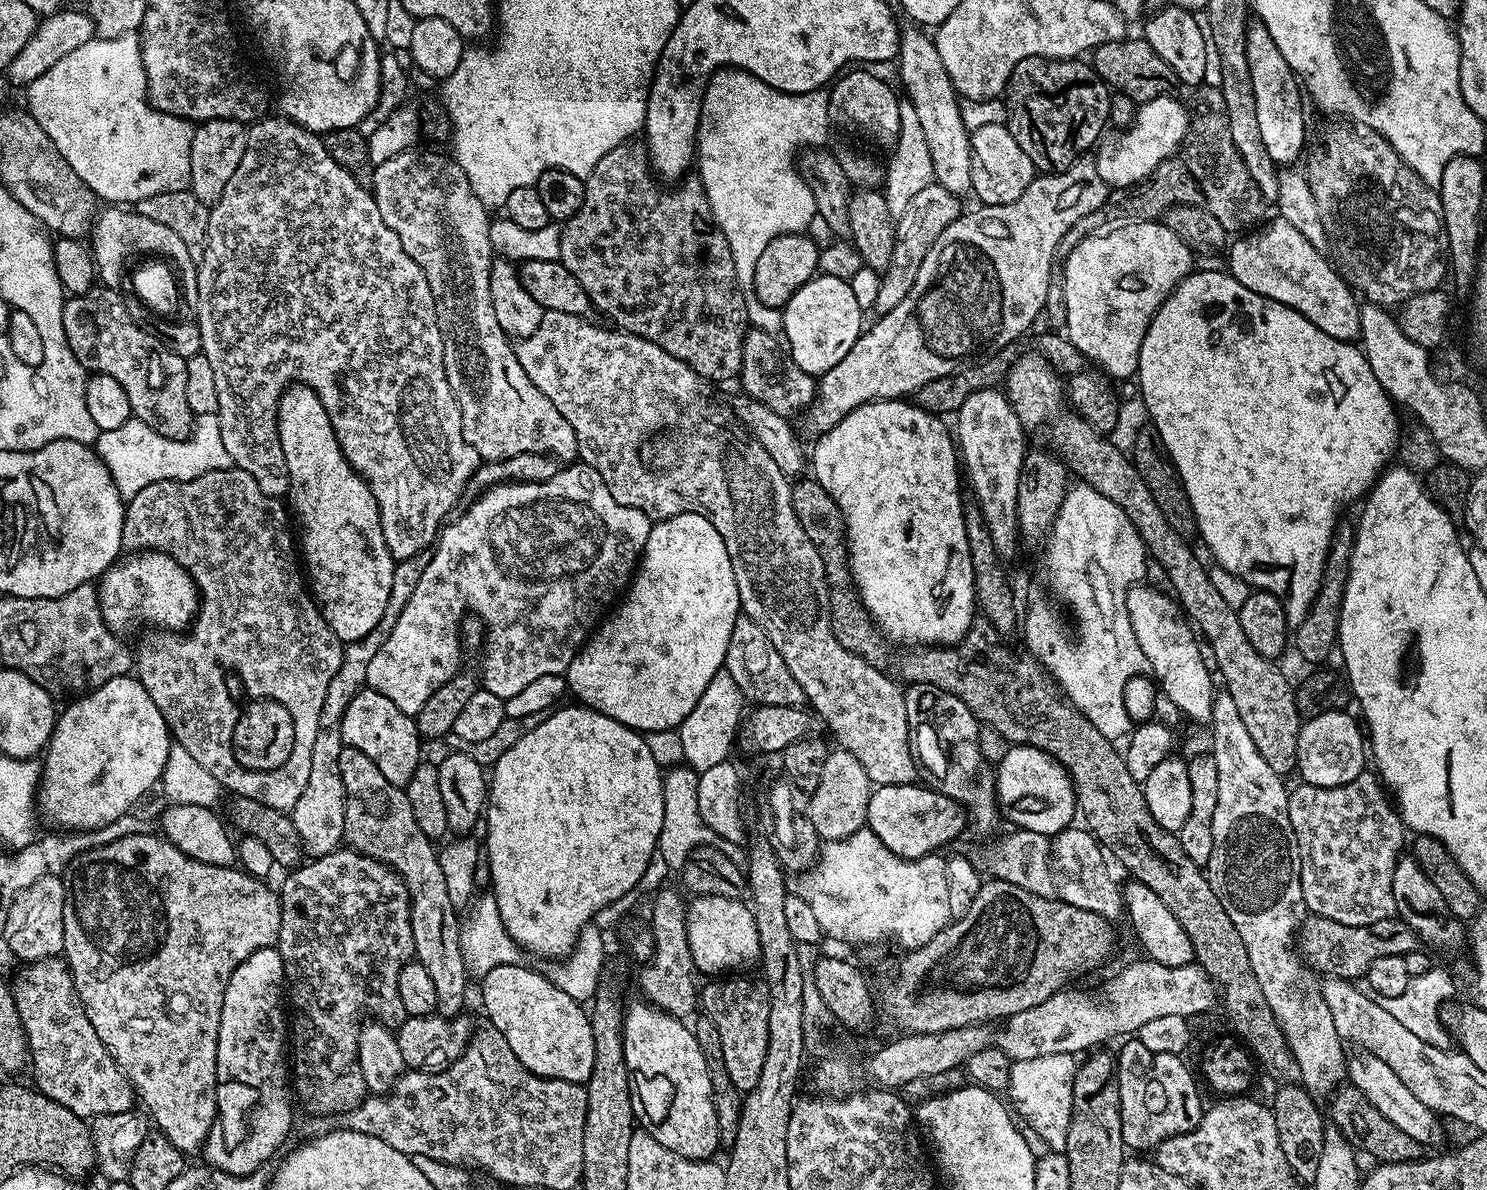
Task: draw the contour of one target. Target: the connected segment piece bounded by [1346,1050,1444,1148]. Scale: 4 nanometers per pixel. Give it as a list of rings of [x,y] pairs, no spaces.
[[[1359,1051],[1357,1058],[1352,1057],[1347,1061],[1346,1074],[1355,1088],[1366,1094],[1373,1106],[1381,1110],[1386,1118],[1390,1119],[1400,1130],[1409,1134],[1410,1138],[1427,1147],[1440,1147],[1444,1142],[1444,1130],[1440,1123],[1441,1119],[1437,1113],[1432,1112],[1428,1106],[1423,1105],[1410,1093],[1410,1088],[1376,1055],[1366,1051]]]

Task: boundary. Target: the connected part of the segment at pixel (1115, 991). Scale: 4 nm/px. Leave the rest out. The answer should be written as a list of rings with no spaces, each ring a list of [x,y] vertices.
[[[1141,958],[1108,979],[1099,990],[1098,996],[1088,990],[1060,989],[1046,1001],[1040,1002],[1038,1006],[1009,1017],[1008,1026],[997,1035],[996,1042],[1013,1061],[1044,1057],[1046,1054],[1080,1054],[1080,1051],[1090,1048],[1110,1036],[1120,1034],[1128,1036],[1137,1033],[1142,1025],[1153,1018],[1167,1014],[1192,1018],[1192,1015],[1210,1009],[1216,1000],[1211,985],[1213,986],[1213,983],[1205,970],[1197,965],[1188,964],[1172,968],[1162,966],[1157,960]]]

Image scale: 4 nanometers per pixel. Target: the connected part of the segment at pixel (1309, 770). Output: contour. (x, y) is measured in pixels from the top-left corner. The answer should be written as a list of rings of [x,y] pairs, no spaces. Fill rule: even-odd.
[[[1331,710],[1309,716],[1301,723],[1296,747],[1296,768],[1303,783],[1319,788],[1333,788],[1346,782],[1354,782],[1354,778],[1365,771],[1366,736],[1358,720],[1357,724],[1350,713]]]

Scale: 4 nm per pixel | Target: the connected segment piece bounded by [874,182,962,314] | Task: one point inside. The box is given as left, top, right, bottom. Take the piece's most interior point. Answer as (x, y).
(929, 212)

